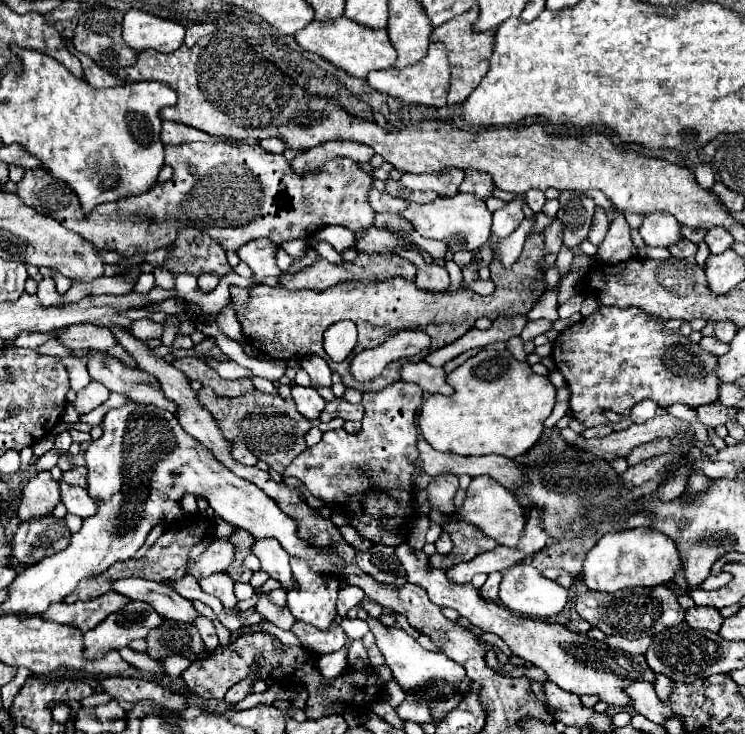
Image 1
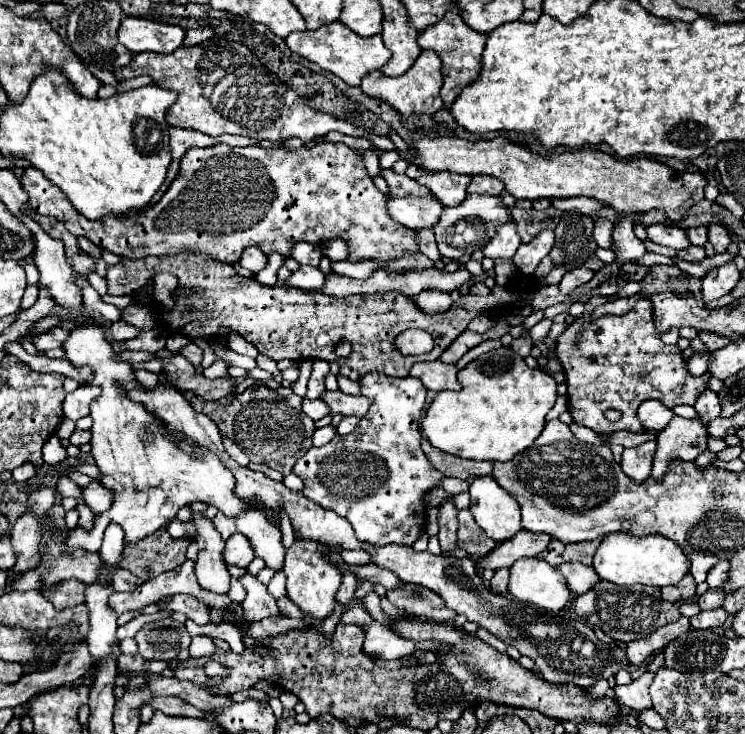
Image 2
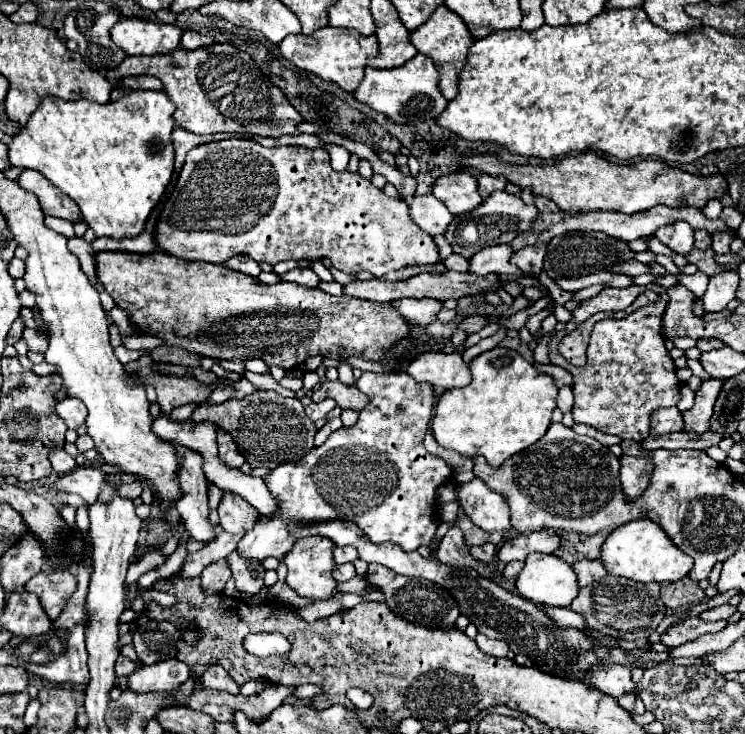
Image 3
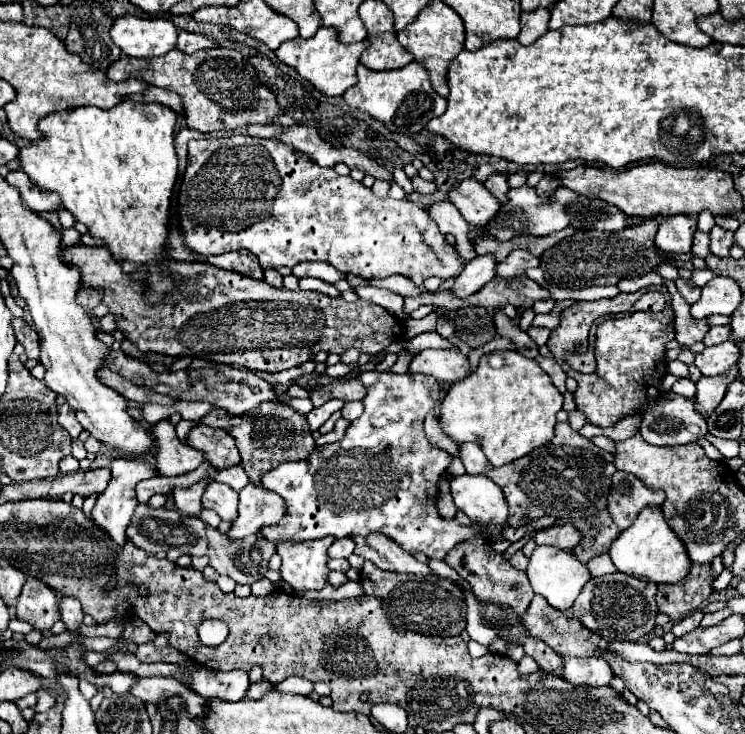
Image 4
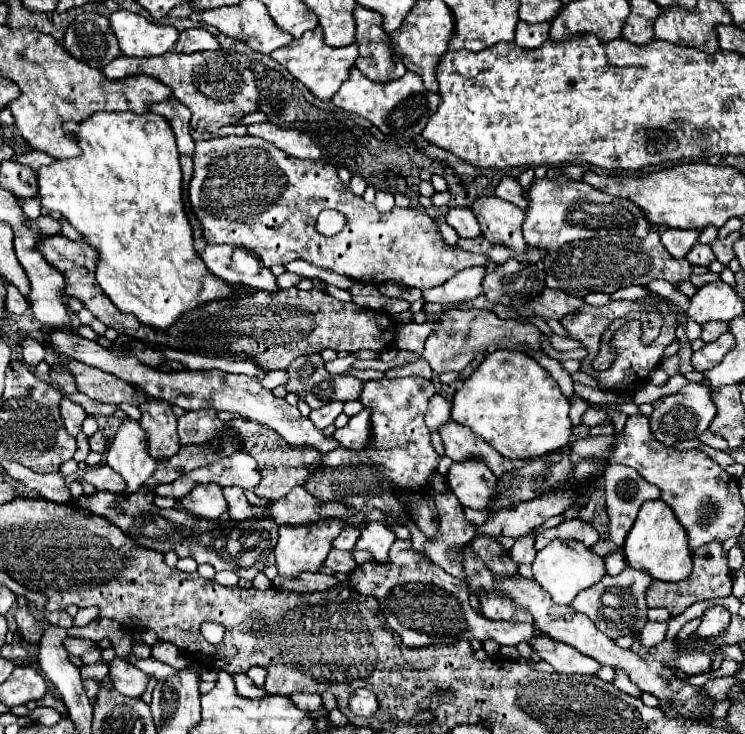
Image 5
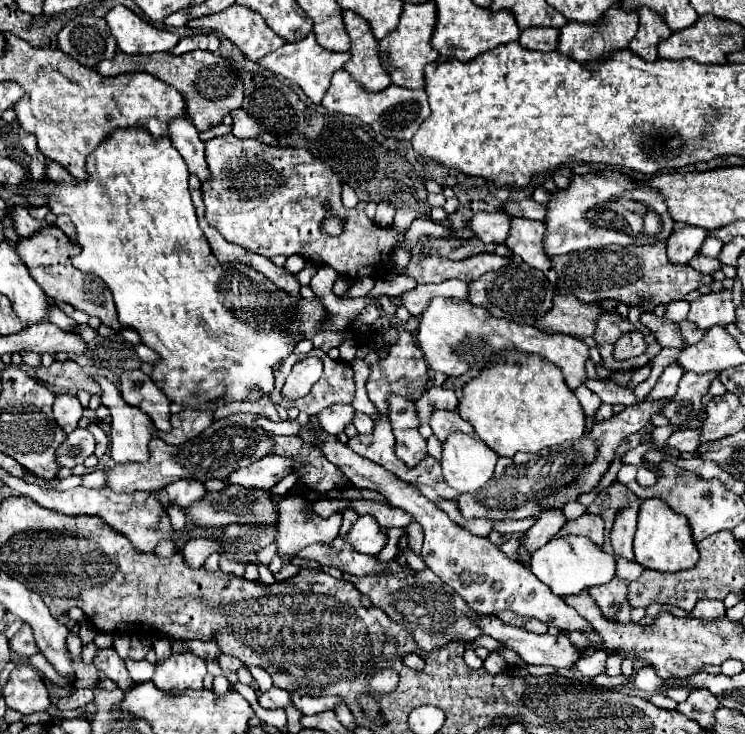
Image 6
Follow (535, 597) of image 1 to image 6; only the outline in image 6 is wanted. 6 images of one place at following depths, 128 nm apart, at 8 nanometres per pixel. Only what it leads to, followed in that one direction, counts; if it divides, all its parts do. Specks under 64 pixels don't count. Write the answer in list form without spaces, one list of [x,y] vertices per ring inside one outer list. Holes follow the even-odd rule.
[[[558,536],[532,554],[530,570],[546,584],[556,596],[578,594],[584,588],[606,584],[616,576],[616,560],[584,536]]]

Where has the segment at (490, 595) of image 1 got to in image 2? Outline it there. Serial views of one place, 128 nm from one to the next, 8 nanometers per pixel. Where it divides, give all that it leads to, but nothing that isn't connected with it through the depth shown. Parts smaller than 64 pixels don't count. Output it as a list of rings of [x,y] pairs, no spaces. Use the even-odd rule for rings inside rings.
[[[502,568],[502,570],[496,570],[494,578],[490,580],[490,588],[492,588],[494,592],[506,594],[506,592],[508,592],[508,576],[510,576],[510,568]]]

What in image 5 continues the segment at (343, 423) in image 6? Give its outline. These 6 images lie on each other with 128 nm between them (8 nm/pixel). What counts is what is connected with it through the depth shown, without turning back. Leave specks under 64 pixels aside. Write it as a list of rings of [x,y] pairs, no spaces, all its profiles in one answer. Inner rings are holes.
[[[330,402],[326,404],[324,408],[318,408],[318,410],[312,410],[310,412],[310,420],[316,424],[316,428],[328,428],[334,424],[334,420],[338,418],[338,414],[342,414],[342,402]]]

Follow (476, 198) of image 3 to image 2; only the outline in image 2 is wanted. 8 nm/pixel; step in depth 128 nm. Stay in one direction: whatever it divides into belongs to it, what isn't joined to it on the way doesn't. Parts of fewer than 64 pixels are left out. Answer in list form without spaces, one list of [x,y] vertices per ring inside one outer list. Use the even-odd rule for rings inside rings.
[[[432,172],[418,178],[422,186],[426,186],[442,206],[456,206],[460,204],[468,194],[466,188],[472,182],[466,174],[454,174],[454,172]]]

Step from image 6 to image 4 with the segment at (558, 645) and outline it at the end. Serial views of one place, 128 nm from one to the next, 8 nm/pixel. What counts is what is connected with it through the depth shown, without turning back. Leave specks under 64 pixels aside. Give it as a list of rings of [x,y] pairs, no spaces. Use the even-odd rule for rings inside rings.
[[[562,656],[564,668],[562,676],[564,680],[572,684],[588,684],[588,686],[608,686],[614,678],[614,672],[606,664],[604,658],[592,658],[592,656]]]

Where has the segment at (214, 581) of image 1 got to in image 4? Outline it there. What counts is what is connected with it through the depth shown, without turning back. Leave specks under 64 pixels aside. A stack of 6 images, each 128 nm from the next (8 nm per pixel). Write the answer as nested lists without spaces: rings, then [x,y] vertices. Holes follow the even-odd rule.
[[[162,418],[160,422],[152,424],[150,432],[154,436],[154,460],[156,460],[156,468],[158,468],[160,476],[180,476],[180,474],[186,474],[186,472],[198,468],[206,460],[202,452],[190,448],[188,444],[184,444],[176,436],[176,430],[174,430],[174,424],[170,422],[170,418]],[[198,482],[190,488],[174,490],[174,502],[176,502],[178,512],[182,512],[186,516],[200,516],[200,512],[202,512],[200,498],[204,494],[204,488],[206,488],[206,482]]]

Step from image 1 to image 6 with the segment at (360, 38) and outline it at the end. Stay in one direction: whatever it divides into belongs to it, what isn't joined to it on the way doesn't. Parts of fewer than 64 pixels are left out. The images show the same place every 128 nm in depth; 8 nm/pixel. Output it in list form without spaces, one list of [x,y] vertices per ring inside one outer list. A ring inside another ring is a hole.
[[[314,34],[306,36],[304,40],[300,42],[292,42],[292,44],[284,44],[282,48],[274,50],[272,54],[266,54],[262,60],[258,60],[258,64],[264,68],[264,70],[270,70],[272,74],[278,74],[278,76],[284,76],[284,78],[290,78],[292,82],[296,82],[302,92],[314,102],[314,104],[320,104],[326,90],[330,88],[330,78],[336,70],[340,70],[346,62],[350,60],[350,52],[330,52],[326,48],[322,48]]]

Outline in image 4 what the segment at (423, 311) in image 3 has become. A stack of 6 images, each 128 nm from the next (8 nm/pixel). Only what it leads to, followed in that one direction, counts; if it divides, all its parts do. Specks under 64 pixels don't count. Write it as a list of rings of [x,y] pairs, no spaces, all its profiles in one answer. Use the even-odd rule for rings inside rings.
[[[358,286],[358,288],[354,288],[354,292],[362,300],[368,300],[368,302],[374,302],[374,304],[386,308],[392,316],[396,316],[396,318],[402,316],[404,300],[396,294],[392,294],[390,290],[382,290],[382,288],[374,288],[374,286]]]

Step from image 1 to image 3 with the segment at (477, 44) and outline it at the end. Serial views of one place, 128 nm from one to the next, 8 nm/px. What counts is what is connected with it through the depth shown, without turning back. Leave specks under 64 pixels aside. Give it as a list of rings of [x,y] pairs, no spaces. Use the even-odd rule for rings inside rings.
[[[442,4],[442,6],[436,8],[436,12],[420,28],[410,32],[410,42],[416,46],[416,50],[420,54],[428,54],[434,60],[436,70],[440,74],[438,88],[440,88],[440,92],[446,100],[452,100],[458,94],[458,72],[462,70],[468,48],[474,42],[474,38],[470,36],[468,26],[464,24],[464,20],[460,20],[460,16],[456,16],[450,8],[446,8]]]

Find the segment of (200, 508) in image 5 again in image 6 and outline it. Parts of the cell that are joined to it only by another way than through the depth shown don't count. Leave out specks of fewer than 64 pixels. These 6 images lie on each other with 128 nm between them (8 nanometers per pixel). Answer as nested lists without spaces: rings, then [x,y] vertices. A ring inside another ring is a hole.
[[[178,480],[176,484],[168,484],[168,488],[164,488],[164,492],[168,494],[170,502],[184,508],[190,502],[202,498],[206,490],[204,490],[204,484],[198,480]]]

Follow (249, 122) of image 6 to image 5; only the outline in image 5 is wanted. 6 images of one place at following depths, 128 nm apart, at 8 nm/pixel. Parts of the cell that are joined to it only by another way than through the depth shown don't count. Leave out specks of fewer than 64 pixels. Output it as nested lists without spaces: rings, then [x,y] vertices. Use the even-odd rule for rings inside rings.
[[[258,122],[258,124],[248,126],[248,134],[268,140],[276,148],[280,148],[296,158],[310,158],[310,160],[322,160],[322,162],[326,160],[322,156],[320,148],[316,148],[314,142],[298,130],[286,130],[286,128],[278,128],[276,124],[270,124],[270,122]]]

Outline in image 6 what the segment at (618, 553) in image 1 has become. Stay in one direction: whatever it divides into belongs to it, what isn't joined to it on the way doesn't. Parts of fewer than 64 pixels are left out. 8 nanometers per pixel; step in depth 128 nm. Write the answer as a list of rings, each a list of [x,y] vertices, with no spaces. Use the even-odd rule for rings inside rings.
[[[648,498],[640,504],[638,526],[634,536],[634,556],[636,562],[642,564],[644,568],[658,570],[658,572],[688,570],[700,558],[688,518],[684,518],[678,512],[672,512],[672,508],[668,508],[668,504],[662,502],[660,498]]]

